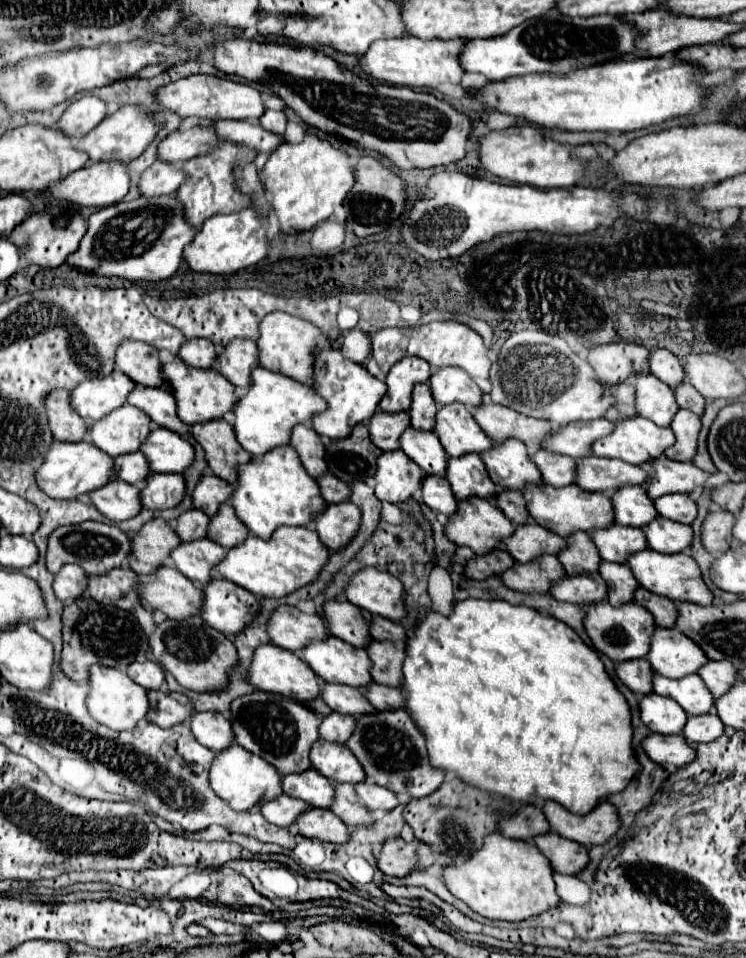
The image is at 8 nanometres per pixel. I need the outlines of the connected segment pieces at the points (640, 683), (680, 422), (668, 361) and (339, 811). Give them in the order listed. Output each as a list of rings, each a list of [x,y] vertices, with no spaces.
[[[646,658],[620,662],[620,664],[616,666],[616,672],[618,672],[620,680],[622,680],[634,694],[642,696],[642,694],[650,694],[650,692],[652,692],[654,670],[652,670],[650,662],[646,662]]]
[[[678,410],[678,414],[674,416],[674,422],[672,422],[672,430],[676,434],[676,444],[672,448],[668,448],[664,454],[670,460],[692,462],[692,458],[696,456],[700,428],[702,428],[702,422],[696,414],[692,414],[690,410]]]
[[[654,350],[650,354],[650,372],[668,386],[678,386],[686,378],[682,362],[668,350]]]
[[[336,784],[336,796],[332,804],[332,812],[344,820],[350,828],[354,826],[370,826],[374,816],[366,810],[366,806],[356,798],[356,790],[352,784]]]

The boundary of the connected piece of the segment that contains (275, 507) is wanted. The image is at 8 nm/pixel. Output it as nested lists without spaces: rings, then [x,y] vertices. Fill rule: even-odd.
[[[280,446],[262,458],[242,464],[238,474],[240,476],[234,484],[230,504],[236,510],[236,516],[258,538],[270,538],[276,526],[308,526],[312,518],[326,506],[318,482],[304,470],[292,446]]]

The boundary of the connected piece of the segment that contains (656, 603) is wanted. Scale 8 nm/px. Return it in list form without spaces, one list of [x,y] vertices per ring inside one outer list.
[[[644,588],[636,590],[634,602],[652,612],[652,616],[656,620],[656,626],[660,626],[660,628],[672,628],[676,624],[676,614],[678,614],[676,602],[672,602],[672,600],[668,600],[664,596],[652,594],[652,592],[644,590]]]

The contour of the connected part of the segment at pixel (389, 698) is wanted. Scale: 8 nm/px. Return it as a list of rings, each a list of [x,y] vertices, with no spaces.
[[[370,684],[364,690],[370,704],[374,704],[378,710],[398,710],[404,708],[404,696],[400,694],[400,688],[382,686],[382,684]]]

